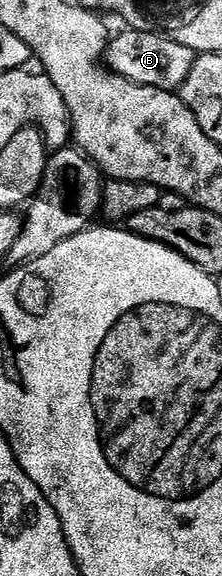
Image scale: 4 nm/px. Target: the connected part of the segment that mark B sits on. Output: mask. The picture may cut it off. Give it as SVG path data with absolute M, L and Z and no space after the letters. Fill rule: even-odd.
M125 28L122 31L118 38L116 35L110 41L109 49L103 55L108 69L135 84L143 84L160 90L180 91L181 85L185 83L193 68L195 51L165 37L160 32L144 34L142 30L132 28Z

